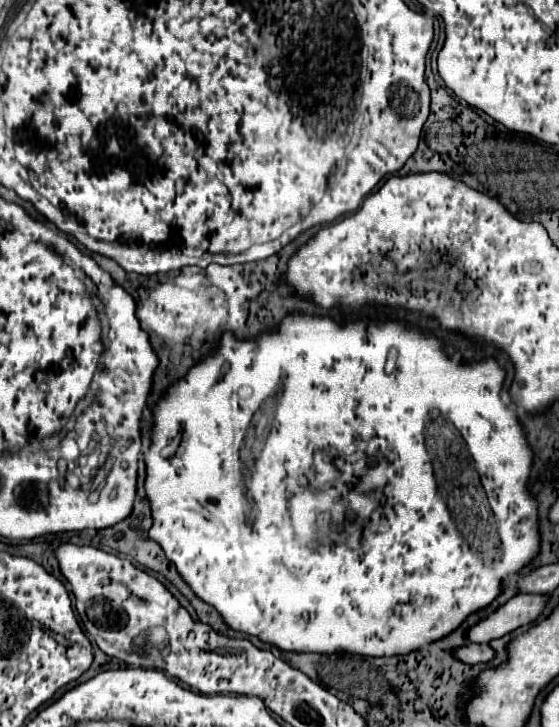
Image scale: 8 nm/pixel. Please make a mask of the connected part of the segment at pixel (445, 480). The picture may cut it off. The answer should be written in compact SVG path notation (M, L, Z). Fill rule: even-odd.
M286 315L278 331L260 335L260 339L256 341L240 341L234 335L226 333L222 335L218 351L192 367L180 383L170 387L170 391L154 409L152 447L146 453L146 495L152 503L154 517L150 537L160 543L166 557L174 563L182 579L192 587L192 591L222 613L228 627L244 631L248 635L256 635L264 643L276 645L278 649L312 653L358 653L370 657L390 657L416 651L430 641L442 639L444 635L454 631L470 613L492 603L502 591L502 581L514 577L538 553L538 507L528 495L526 487L532 453L514 413L502 399L502 381L504 369L492 359L478 361L474 365L462 365L458 359L446 357L446 353L442 351L442 341L438 341L434 335L424 335L420 329L406 323L373 321L366 315L344 322L334 321L330 317ZM390 349L396 349L398 357L396 369L392 373L386 373L384 365ZM374 437L380 438L374 448L390 457L394 471L390 483L384 487L384 493L388 497L386 507L376 507L361 525L364 539L361 541L360 551L344 547L344 543L334 543L332 547L322 547L318 551L302 547L296 541L286 499L313 488L314 453L334 447L340 455L340 475L336 479L336 485L332 487L356 487L358 477L352 471L356 441L368 441Z

